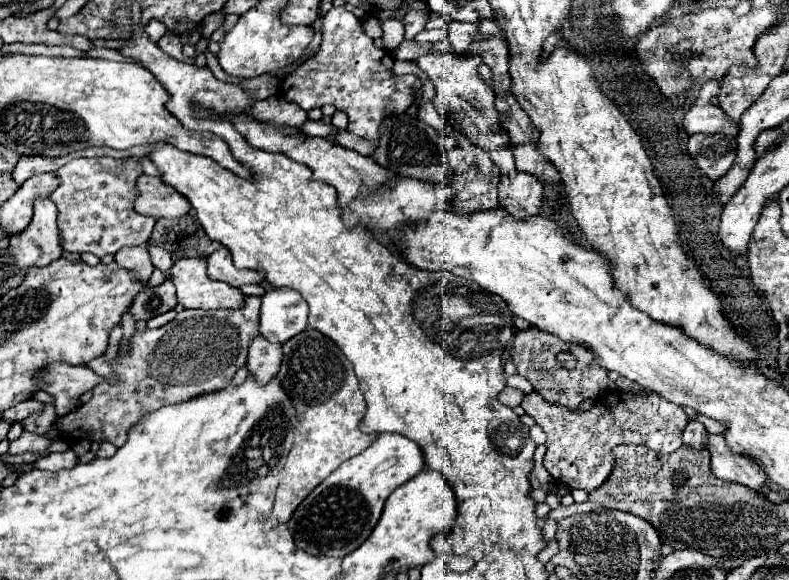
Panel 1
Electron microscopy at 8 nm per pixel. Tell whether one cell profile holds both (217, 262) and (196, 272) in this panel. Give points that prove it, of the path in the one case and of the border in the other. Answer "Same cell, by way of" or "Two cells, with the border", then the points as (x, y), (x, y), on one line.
Two cells, with the border (207, 258), (207, 272), (212, 279), (228, 283), (230, 287), (240, 288)

